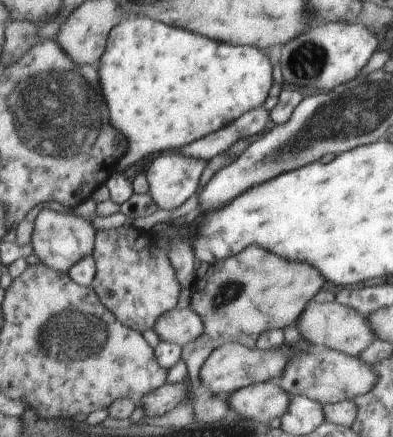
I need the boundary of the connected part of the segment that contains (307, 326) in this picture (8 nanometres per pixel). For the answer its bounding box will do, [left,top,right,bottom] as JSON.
[295,299,376,357]

